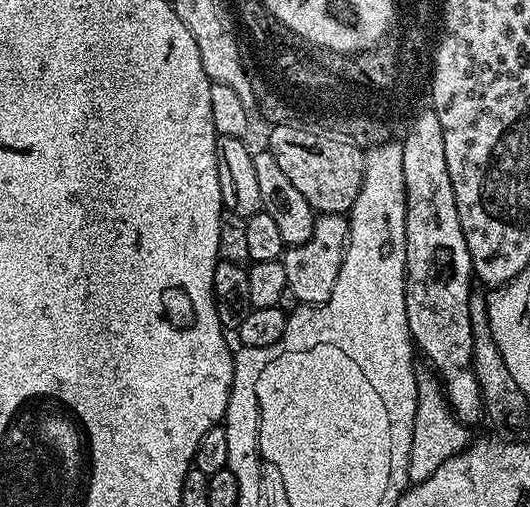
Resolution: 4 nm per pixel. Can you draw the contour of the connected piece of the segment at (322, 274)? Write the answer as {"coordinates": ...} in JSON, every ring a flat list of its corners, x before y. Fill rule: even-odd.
{"coordinates":[[320,214,313,225,309,241,296,247,288,246,284,250,281,262,285,265,285,281,287,287,293,289,300,305,318,305,329,301,333,285,337,285,337,273,341,273,348,226,348,220,343,215]]}

